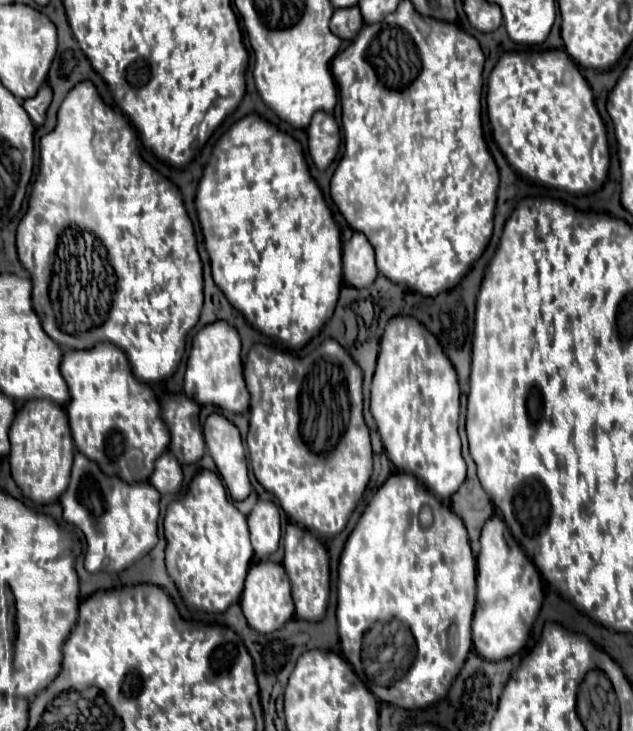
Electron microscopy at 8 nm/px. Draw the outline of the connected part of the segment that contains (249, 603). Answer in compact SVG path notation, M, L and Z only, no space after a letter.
M261 561L249 569L249 575L245 581L245 591L241 597L241 609L243 609L247 623L257 633L279 631L289 619L295 617L295 605L291 599L291 583L289 583L289 577L287 577L283 565L273 563L273 561Z

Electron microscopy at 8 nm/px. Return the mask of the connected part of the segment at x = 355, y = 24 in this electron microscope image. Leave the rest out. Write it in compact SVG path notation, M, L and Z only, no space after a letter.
M359 7L337 9L331 19L333 35L337 35L345 41L353 41L353 37L357 37L357 33L361 31L361 25L363 25L363 17L359 13Z

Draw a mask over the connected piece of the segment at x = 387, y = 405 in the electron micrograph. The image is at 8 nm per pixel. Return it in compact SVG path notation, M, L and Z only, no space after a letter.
M413 317L391 319L371 383L371 415L395 469L415 475L439 501L451 501L467 477L459 441L459 397L457 373L437 339Z

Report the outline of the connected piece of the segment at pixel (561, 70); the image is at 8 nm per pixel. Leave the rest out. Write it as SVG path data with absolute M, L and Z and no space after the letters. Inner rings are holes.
M563 49L505 53L489 77L487 111L493 137L515 173L575 197L605 185L609 173L605 125L587 81Z

